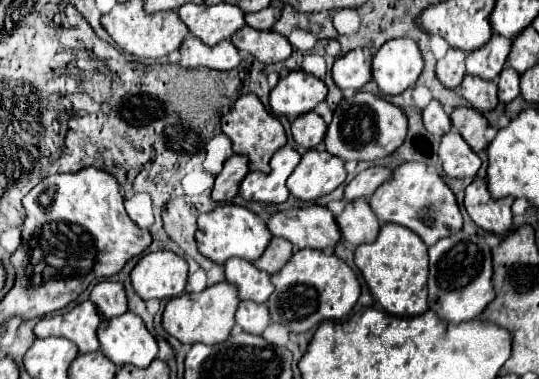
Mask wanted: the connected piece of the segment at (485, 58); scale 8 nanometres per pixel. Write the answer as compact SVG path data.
M493 34L493 38L485 46L467 54L467 74L483 80L495 80L503 70L509 52L511 52L511 40Z

